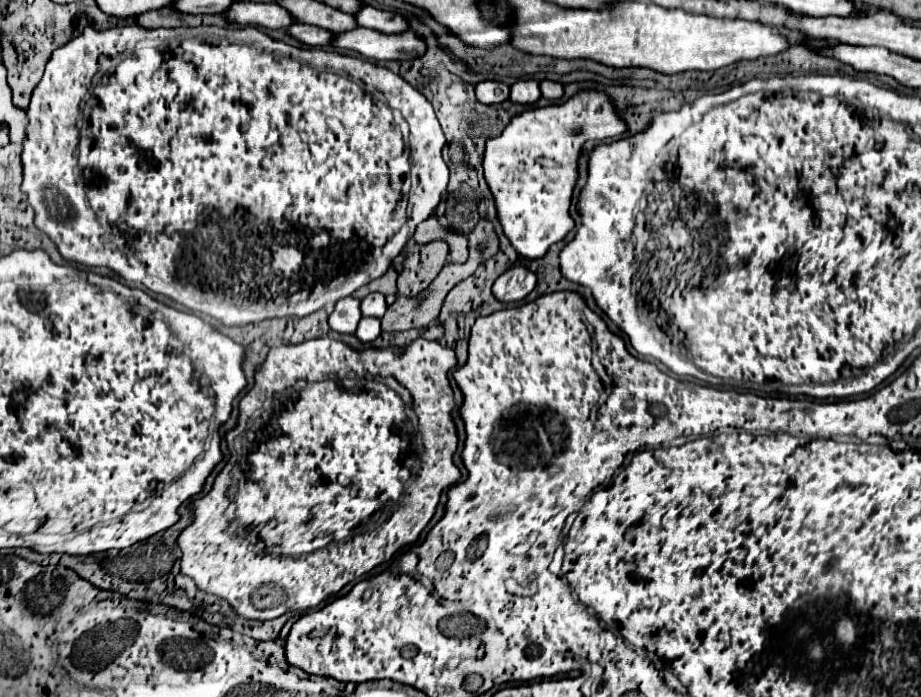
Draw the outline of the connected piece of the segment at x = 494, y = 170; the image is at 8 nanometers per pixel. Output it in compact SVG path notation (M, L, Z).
M587 89L575 93L565 103L517 113L499 137L487 139L483 175L493 193L503 233L523 259L541 259L553 243L565 239L575 227L569 207L579 179L583 143L589 139L621 137L627 129L615 101L603 91Z

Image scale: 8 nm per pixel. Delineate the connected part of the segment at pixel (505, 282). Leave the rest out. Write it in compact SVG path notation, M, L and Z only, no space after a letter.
M515 265L497 277L493 283L493 295L503 303L515 303L525 299L535 289L537 277L525 265Z

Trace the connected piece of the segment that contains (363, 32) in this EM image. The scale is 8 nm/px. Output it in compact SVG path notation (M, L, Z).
M357 27L349 33L339 33L333 39L333 45L341 49L353 49L359 55L375 61L391 61L391 59L411 61L427 51L425 39L411 29L397 35L387 35L375 29Z

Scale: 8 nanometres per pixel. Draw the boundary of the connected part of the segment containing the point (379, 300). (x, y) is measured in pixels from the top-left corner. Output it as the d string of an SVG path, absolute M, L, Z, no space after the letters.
M369 293L363 301L361 301L361 313L365 317L377 317L381 319L387 311L387 301L385 301L385 295L381 293Z

